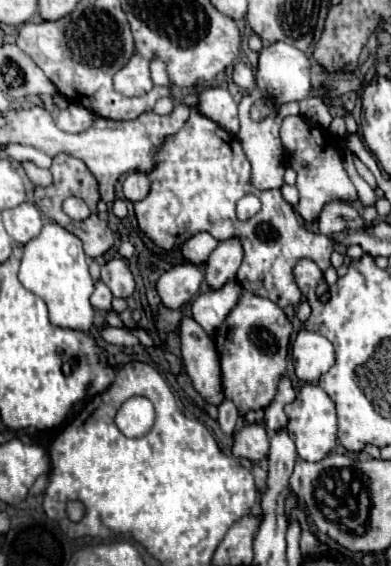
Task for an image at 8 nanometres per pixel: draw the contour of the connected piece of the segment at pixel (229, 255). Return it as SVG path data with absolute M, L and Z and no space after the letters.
M238 239L222 241L206 261L206 283L212 291L220 289L226 281L236 277L236 271L242 263L242 245Z

